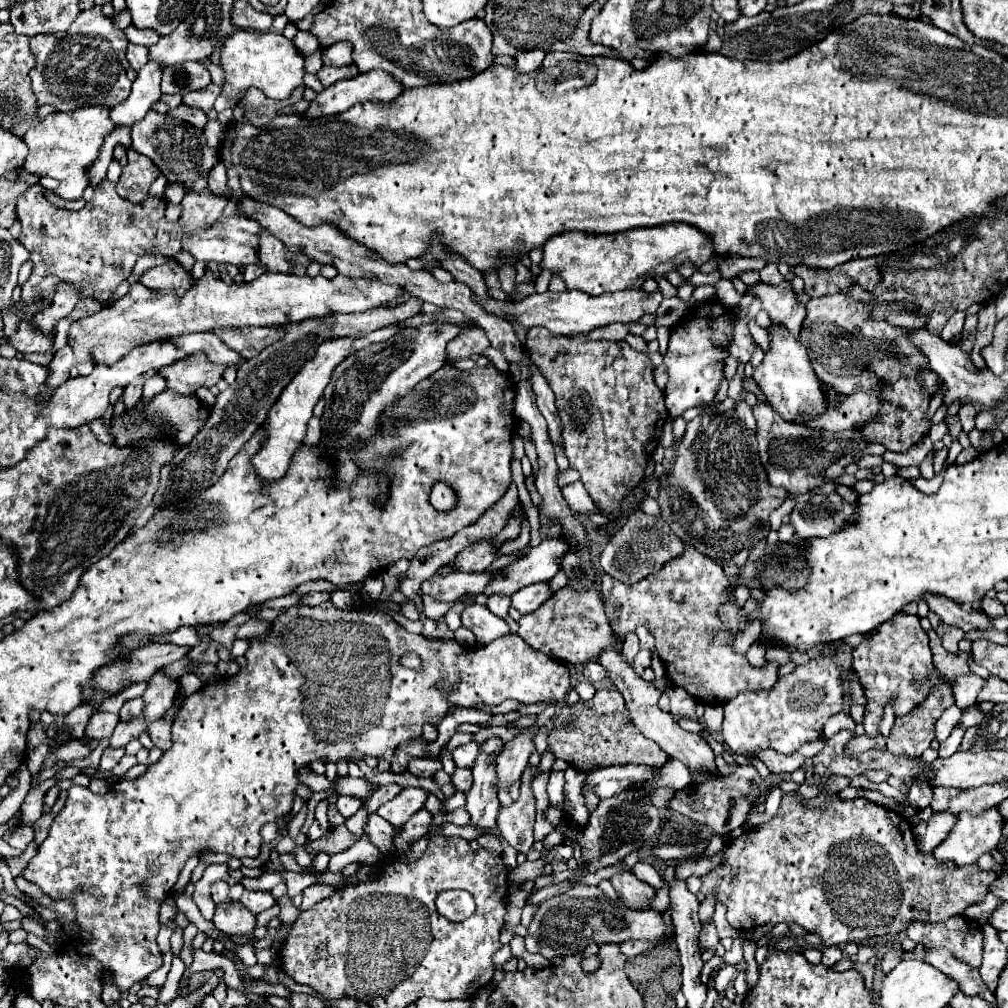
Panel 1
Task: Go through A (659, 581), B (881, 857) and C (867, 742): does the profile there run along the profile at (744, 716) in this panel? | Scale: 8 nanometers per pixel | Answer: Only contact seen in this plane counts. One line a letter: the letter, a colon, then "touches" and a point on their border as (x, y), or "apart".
A: touches (751, 690)
B: apart
C: apart

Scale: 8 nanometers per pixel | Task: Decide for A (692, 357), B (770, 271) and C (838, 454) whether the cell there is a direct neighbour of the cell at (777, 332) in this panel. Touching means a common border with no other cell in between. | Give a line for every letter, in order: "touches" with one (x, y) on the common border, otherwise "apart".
A: apart
B: apart
C: touches (778, 412)

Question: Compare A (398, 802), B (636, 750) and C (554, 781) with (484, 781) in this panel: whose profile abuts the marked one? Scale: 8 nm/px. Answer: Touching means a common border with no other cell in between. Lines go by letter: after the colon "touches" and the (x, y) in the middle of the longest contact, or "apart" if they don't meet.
A: apart
B: apart
C: apart

